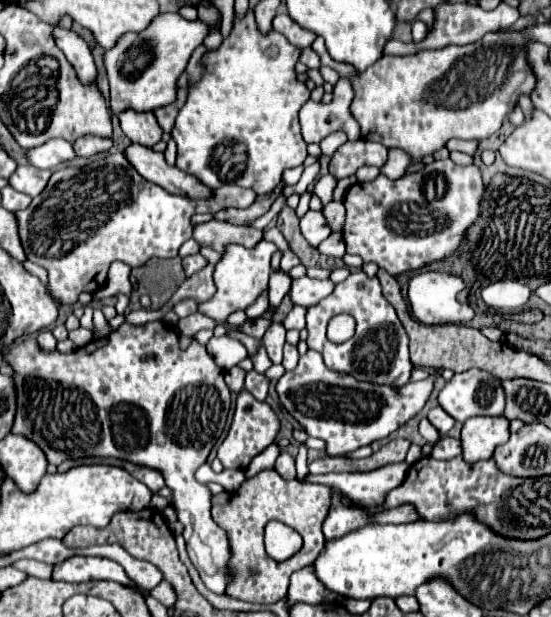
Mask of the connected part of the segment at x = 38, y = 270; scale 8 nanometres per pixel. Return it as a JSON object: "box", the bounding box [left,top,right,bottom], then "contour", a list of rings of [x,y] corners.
{"box":[23,260,49,294],"contour":[[[26,260],[23,263],[24,267],[26,270],[28,270],[29,272],[32,272],[33,275],[38,276],[38,278],[40,278],[40,280],[42,280],[42,282],[44,282],[44,286],[46,287],[46,290],[49,294],[49,290],[48,290],[48,273],[46,271],[45,268],[43,268],[42,266],[38,266],[36,264],[32,264],[29,260]]]}

